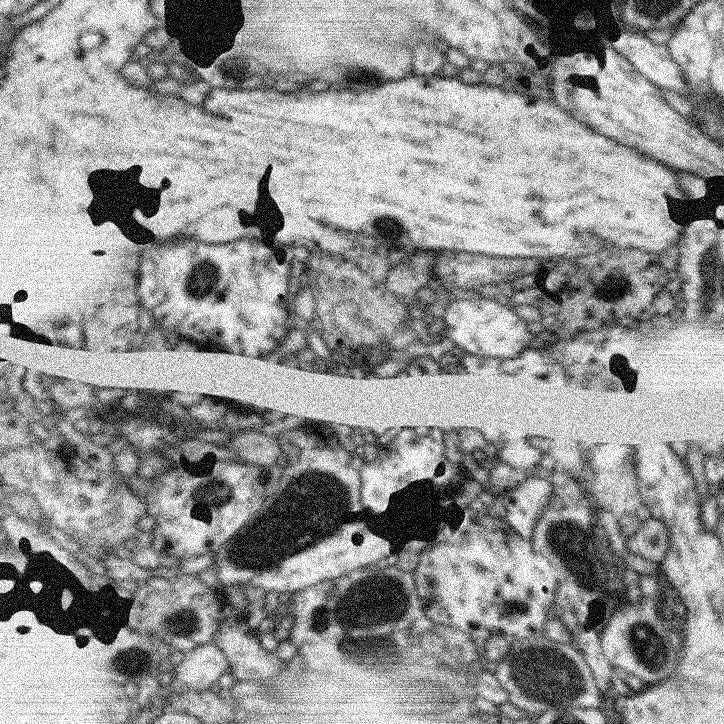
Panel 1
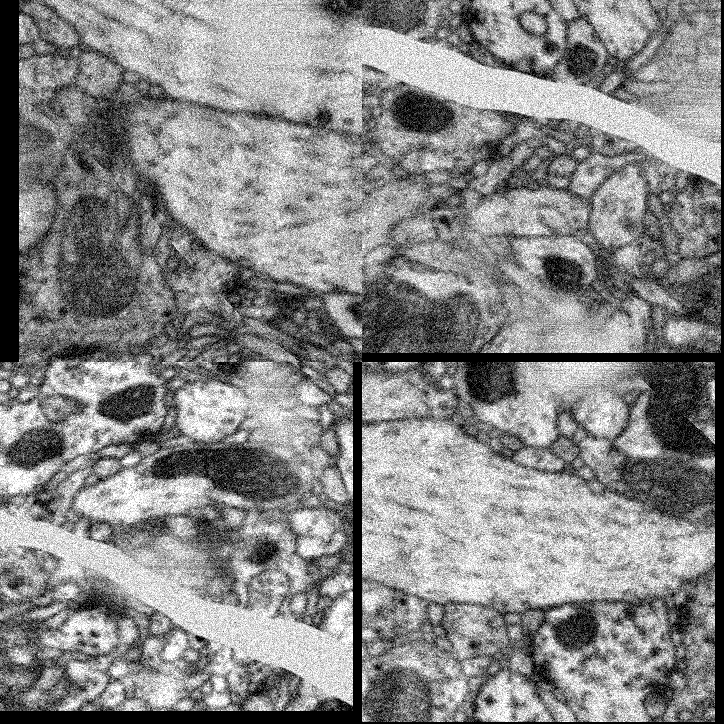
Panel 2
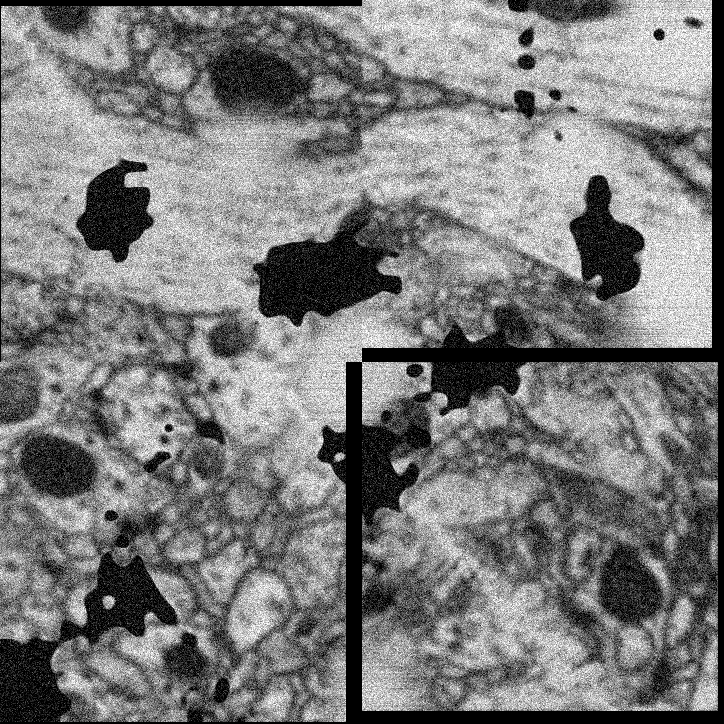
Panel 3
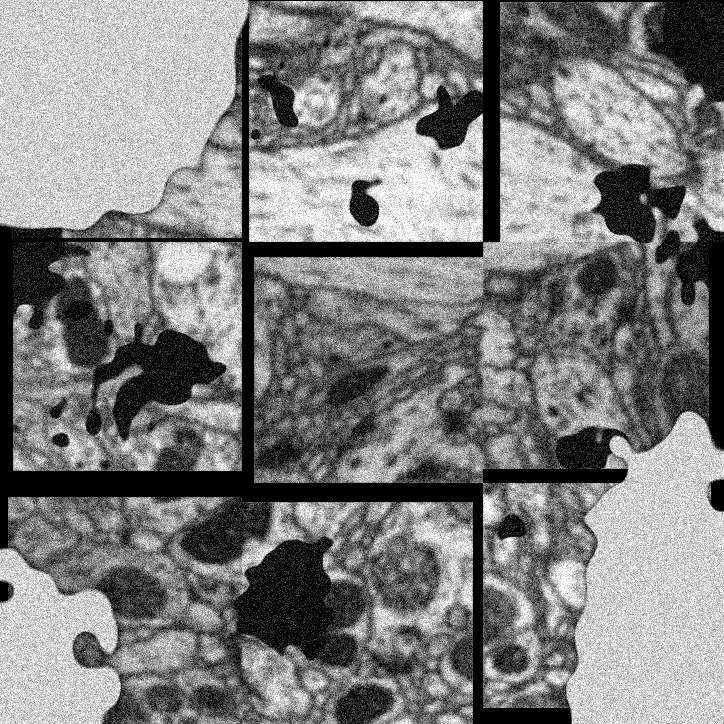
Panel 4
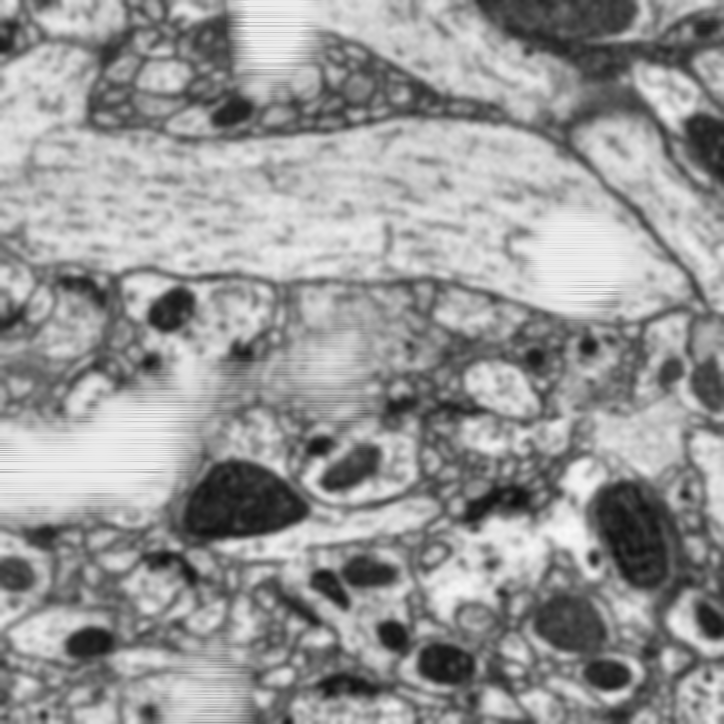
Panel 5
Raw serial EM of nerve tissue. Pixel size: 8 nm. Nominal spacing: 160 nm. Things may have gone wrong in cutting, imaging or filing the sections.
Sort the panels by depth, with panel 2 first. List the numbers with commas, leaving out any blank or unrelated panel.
2, 3, 5, 1, 4

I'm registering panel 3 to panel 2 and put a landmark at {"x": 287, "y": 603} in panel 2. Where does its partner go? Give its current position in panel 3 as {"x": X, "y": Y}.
{"x": 659, "y": 659}

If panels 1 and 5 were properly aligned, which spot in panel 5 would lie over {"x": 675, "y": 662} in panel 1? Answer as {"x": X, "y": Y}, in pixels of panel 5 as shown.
{"x": 723, "y": 623}

